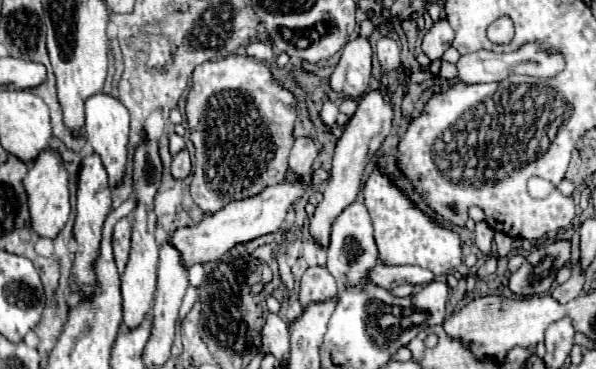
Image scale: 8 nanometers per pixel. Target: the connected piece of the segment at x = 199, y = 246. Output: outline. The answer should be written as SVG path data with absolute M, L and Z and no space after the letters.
M289 173L279 185L273 185L261 191L257 197L249 197L243 201L231 201L221 211L207 215L201 223L177 229L175 233L169 235L169 243L181 253L181 263L185 269L189 269L195 263L217 261L221 255L231 251L235 245L249 243L257 237L275 233L279 225L283 223L287 211L305 195L305 191L307 191L307 183L295 173Z

